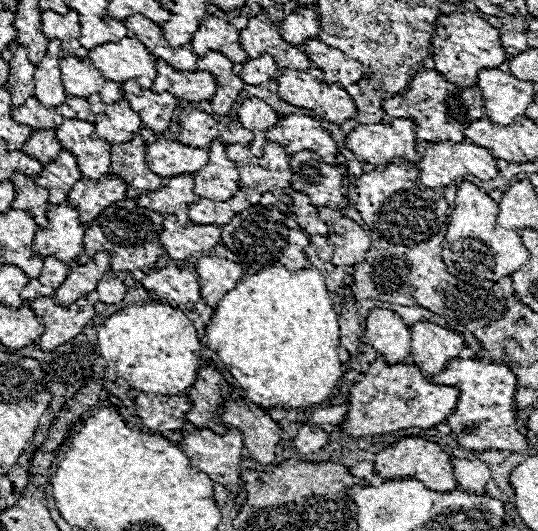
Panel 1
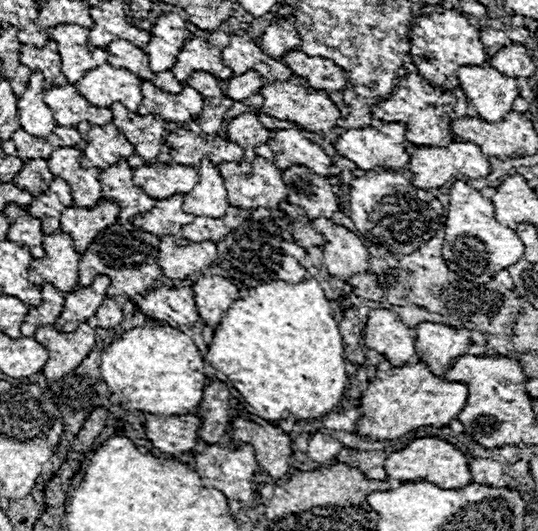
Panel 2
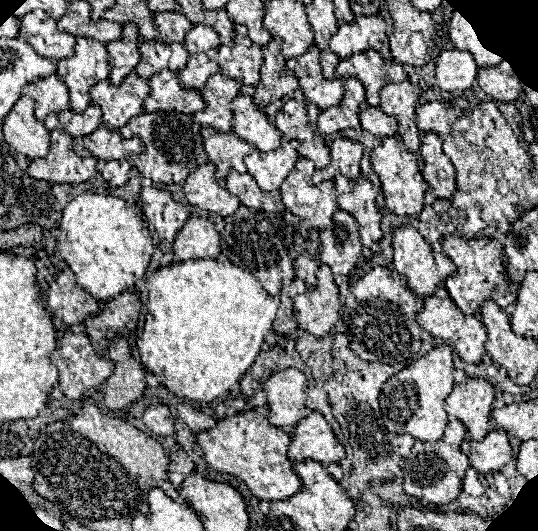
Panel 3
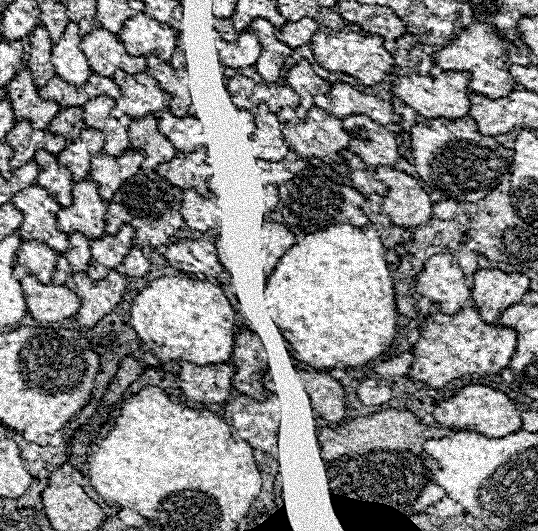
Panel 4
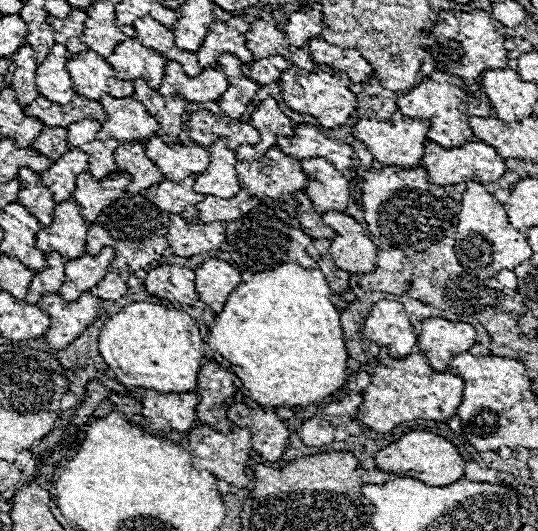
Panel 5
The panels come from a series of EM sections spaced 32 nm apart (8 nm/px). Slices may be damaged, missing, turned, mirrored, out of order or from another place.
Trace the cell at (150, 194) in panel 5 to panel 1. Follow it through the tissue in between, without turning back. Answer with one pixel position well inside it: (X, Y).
(174, 200)

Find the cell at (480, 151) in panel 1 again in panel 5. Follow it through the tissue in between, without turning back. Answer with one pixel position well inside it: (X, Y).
(476, 161)

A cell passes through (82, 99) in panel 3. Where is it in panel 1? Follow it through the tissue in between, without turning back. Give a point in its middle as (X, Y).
(11, 234)

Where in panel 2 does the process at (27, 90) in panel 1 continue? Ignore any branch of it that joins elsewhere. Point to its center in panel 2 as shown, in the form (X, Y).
(4, 114)

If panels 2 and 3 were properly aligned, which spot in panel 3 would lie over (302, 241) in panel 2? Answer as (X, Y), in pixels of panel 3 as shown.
(298, 268)

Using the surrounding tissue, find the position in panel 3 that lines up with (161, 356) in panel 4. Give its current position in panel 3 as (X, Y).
(61, 250)

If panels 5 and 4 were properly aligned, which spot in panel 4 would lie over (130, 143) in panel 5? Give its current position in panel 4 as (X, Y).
(144, 119)

